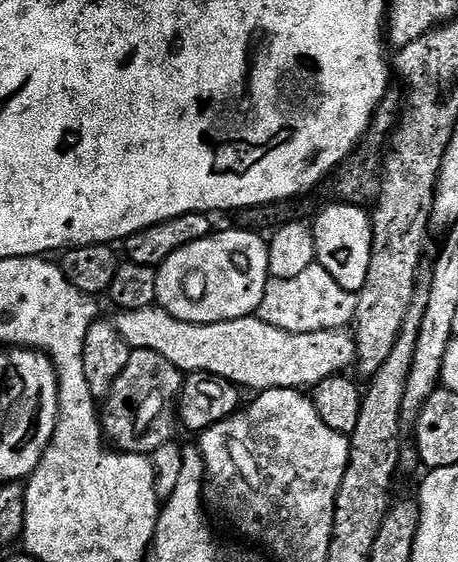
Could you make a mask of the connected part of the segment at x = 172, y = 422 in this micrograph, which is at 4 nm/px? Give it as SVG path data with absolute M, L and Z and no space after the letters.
M143 348L132 349L127 358L127 366L123 366L123 374L119 374L119 378L115 378L115 386L111 386L108 396L103 401L103 428L107 433L108 443L118 452L130 452L140 456L149 456L155 450L159 450L159 446L170 443L174 439L173 431L179 428L179 401L181 399L182 383L183 373L171 362L167 362L167 358L163 358L163 354L157 354L155 350Z

